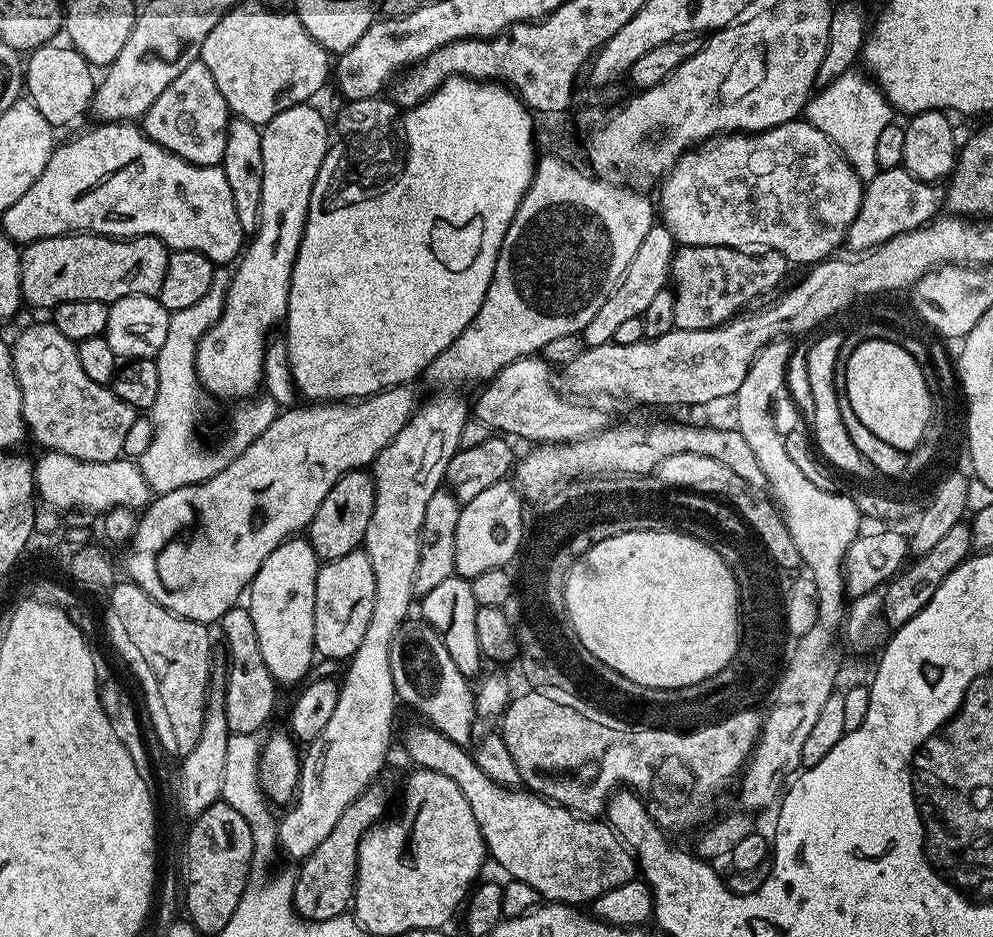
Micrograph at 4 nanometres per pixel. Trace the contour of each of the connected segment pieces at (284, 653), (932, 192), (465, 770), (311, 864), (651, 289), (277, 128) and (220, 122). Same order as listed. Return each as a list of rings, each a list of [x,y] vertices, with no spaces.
[[[306,538],[285,540],[262,562],[246,593],[246,607],[252,619],[251,635],[255,636],[262,650],[262,662],[266,662],[266,670],[270,670],[277,685],[299,685],[309,675],[312,656],[317,655],[314,646],[317,571],[318,561],[310,541]]]
[[[903,166],[885,168],[864,184],[862,206],[848,228],[846,248],[852,254],[870,252],[878,245],[890,242],[890,238],[913,232],[915,228],[923,228],[941,215],[945,204],[946,192],[943,187],[914,178]]]
[[[419,723],[404,732],[405,754],[413,760],[416,768],[429,768],[438,774],[446,774],[446,778],[450,778],[450,782],[455,782],[458,790],[466,794],[466,802],[470,802],[470,814],[474,814],[474,822],[478,822],[487,855],[496,859],[496,864],[505,872],[505,877],[534,886],[541,898],[553,904],[588,906],[602,894],[606,894],[606,890],[614,890],[614,886],[622,886],[637,875],[635,855],[603,819],[579,815],[558,803],[545,800],[542,795],[531,790],[516,792],[520,790],[491,780],[465,745],[456,744],[446,738],[446,734],[427,723]]]
[[[380,783],[369,784],[367,790],[358,794],[354,802],[350,802],[342,818],[338,818],[334,830],[330,830],[326,839],[311,854],[305,856],[299,865],[300,877],[297,875],[294,880],[297,916],[306,920],[329,920],[349,911],[354,900],[360,840],[389,815],[388,788]]]
[[[653,226],[646,230],[646,238],[642,238],[642,246],[638,246],[638,254],[630,262],[626,274],[621,278],[620,285],[602,302],[602,310],[590,318],[590,322],[585,326],[582,339],[589,348],[612,343],[614,333],[618,331],[618,326],[622,326],[630,318],[643,316],[646,306],[658,295],[658,290],[669,287],[672,275],[672,260],[676,256],[678,245],[675,238],[663,226]]]
[[[311,103],[299,104],[298,106],[290,106],[290,110],[282,110],[282,114],[278,114],[274,118],[270,118],[268,124],[263,125],[260,137],[262,138],[262,206],[260,207],[260,224],[256,227],[254,235],[247,241],[246,247],[243,249],[242,255],[239,257],[238,263],[232,272],[232,280],[228,283],[228,293],[226,294],[226,302],[222,314],[218,318],[218,322],[214,322],[214,326],[210,326],[210,330],[206,330],[204,337],[198,342],[198,350],[196,351],[196,373],[200,379],[200,387],[205,393],[208,392],[212,396],[217,396],[220,400],[236,400],[232,402],[244,402],[249,398],[255,397],[261,391],[262,381],[264,379],[264,350],[269,343],[272,328],[276,328],[285,323],[288,315],[288,299],[290,298],[290,282],[292,281],[292,271],[294,270],[294,262],[296,255],[300,249],[300,243],[304,237],[304,227],[308,221],[308,207],[314,198],[314,189],[317,187],[318,181],[321,179],[322,173],[326,167],[328,158],[328,149],[330,147],[330,139],[328,140],[328,128],[330,132],[330,124],[324,121],[324,116],[318,109],[312,108]]]
[[[201,60],[194,61],[162,94],[158,94],[154,106],[146,110],[142,117],[142,130],[158,146],[170,150],[178,158],[198,166],[215,168],[223,165],[226,154],[226,134],[230,113],[226,98],[222,98],[222,90],[214,83],[210,70]]]

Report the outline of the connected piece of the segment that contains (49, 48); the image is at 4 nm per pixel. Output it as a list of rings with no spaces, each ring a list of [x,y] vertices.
[[[53,42],[32,49],[24,70],[27,99],[32,101],[42,118],[46,118],[46,122],[50,122],[56,130],[74,123],[83,112],[87,113],[91,109],[98,83],[97,77],[92,77],[94,68],[87,58],[77,48],[61,44]]]

